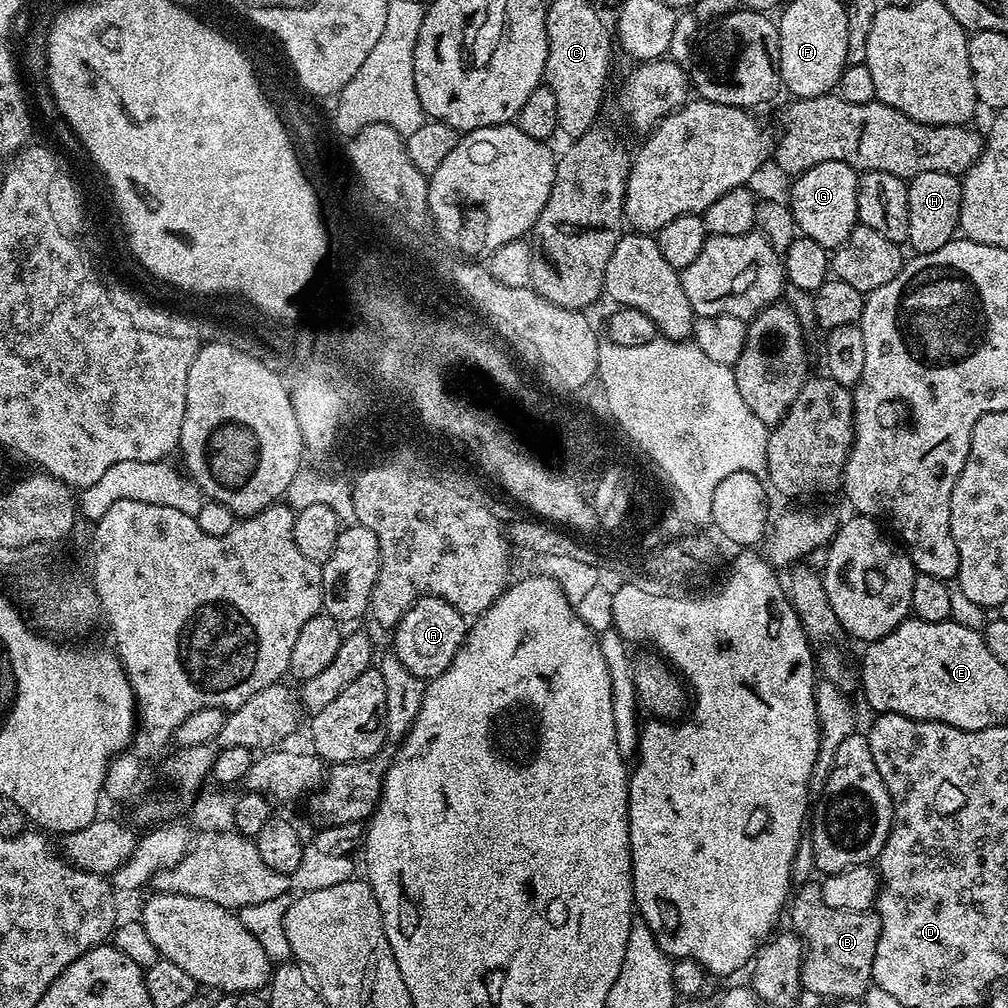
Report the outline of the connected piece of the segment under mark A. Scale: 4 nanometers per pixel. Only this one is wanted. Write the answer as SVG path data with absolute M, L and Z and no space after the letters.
M419 596L408 609L400 615L392 636L391 651L420 680L425 682L441 676L458 654L468 634L469 625L464 624L465 613L460 612L441 596Z

